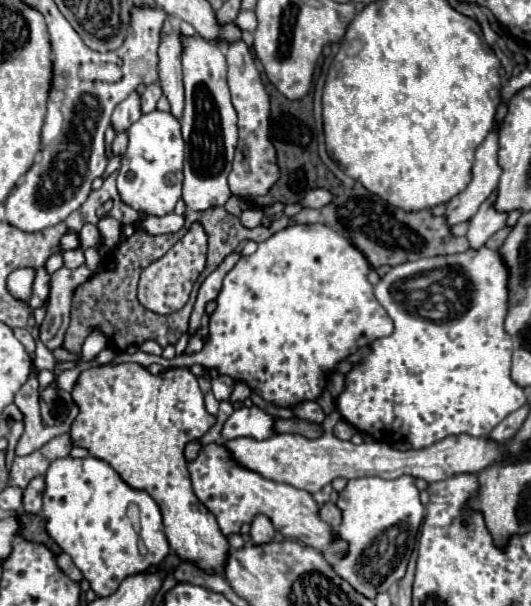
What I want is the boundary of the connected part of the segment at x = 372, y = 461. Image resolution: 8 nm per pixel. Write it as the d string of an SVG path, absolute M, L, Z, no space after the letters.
M335 409L326 416L322 423L323 434L315 440L309 440L301 434L275 434L267 440L253 440L253 438L235 438L227 442L227 448L233 452L233 458L249 468L259 472L261 476L285 484L299 484L299 488L307 492L319 492L325 484L331 484L335 478L345 476L381 476L381 478L399 478L399 476L413 476L423 478L425 482L445 480L449 476L461 472L481 472L483 468L491 466L493 462L501 460L501 446L489 442L487 438L473 438L473 436L447 436L437 444L421 450L407 450L401 452L390 444L383 442L363 442L355 446L353 442L339 440L333 434L334 425L341 420L341 415Z

